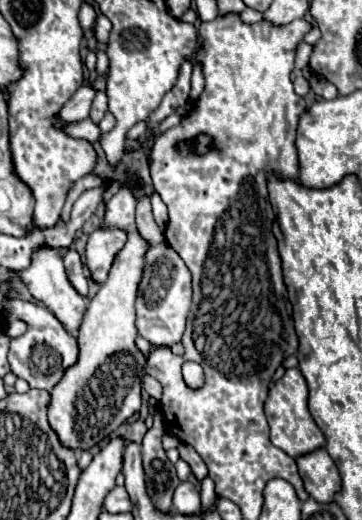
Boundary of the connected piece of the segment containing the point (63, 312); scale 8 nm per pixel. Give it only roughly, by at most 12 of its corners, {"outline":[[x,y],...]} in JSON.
{"outline":[[38,248],[18,272],[30,294],[72,334],[86,298],[66,278],[58,250]]}

